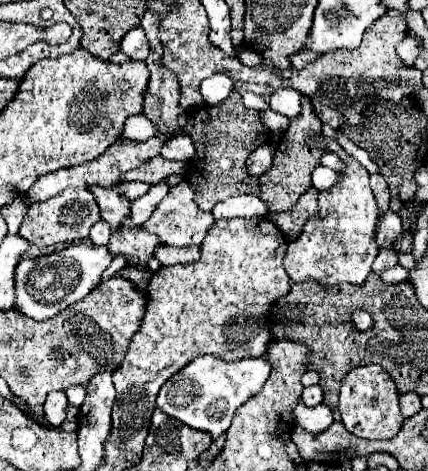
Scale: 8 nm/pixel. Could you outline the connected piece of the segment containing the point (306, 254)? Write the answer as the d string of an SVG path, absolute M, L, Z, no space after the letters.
M317 137L311 143L337 153L347 163L347 167L341 171L343 179L339 185L319 193L319 213L305 223L303 233L297 237L297 241L289 243L283 267L291 281L299 283L319 281L319 285L323 287L333 287L337 283L363 285L363 281L371 273L373 259L379 253L379 247L375 243L375 223L379 209L369 187L369 173L359 161L347 155L337 141L329 137Z

